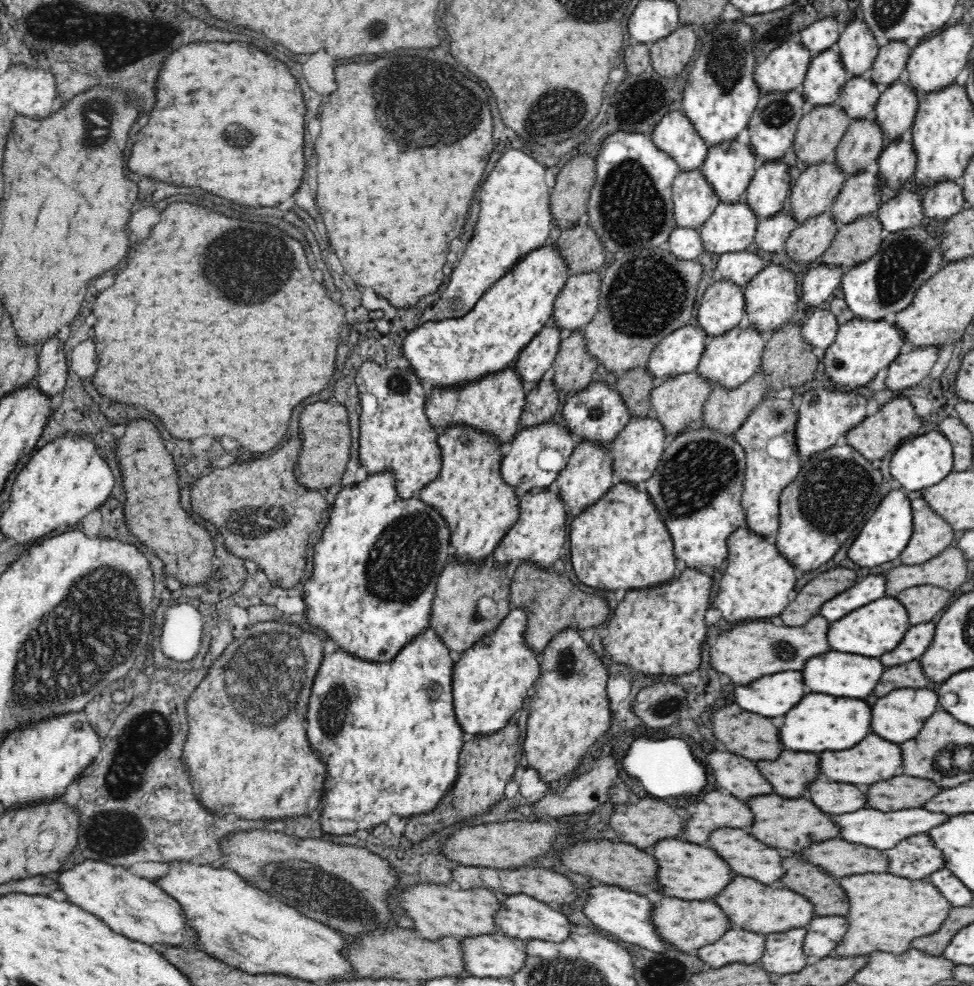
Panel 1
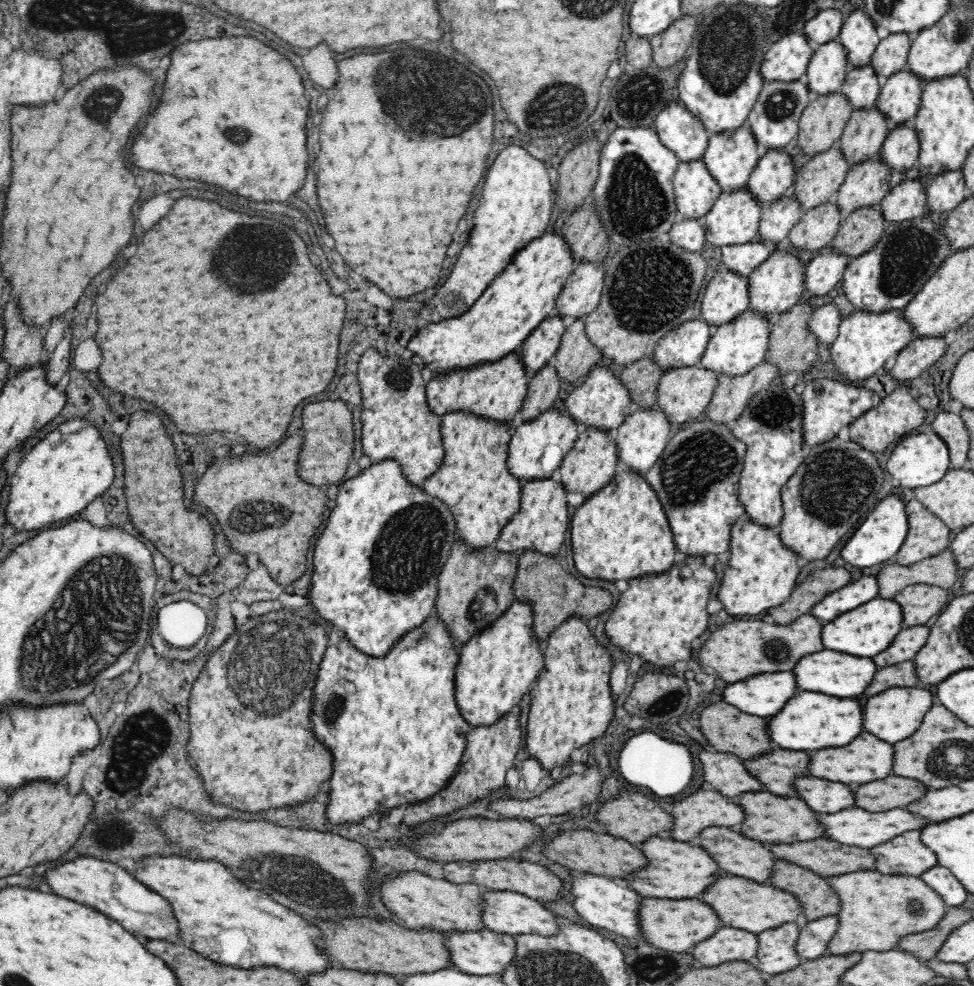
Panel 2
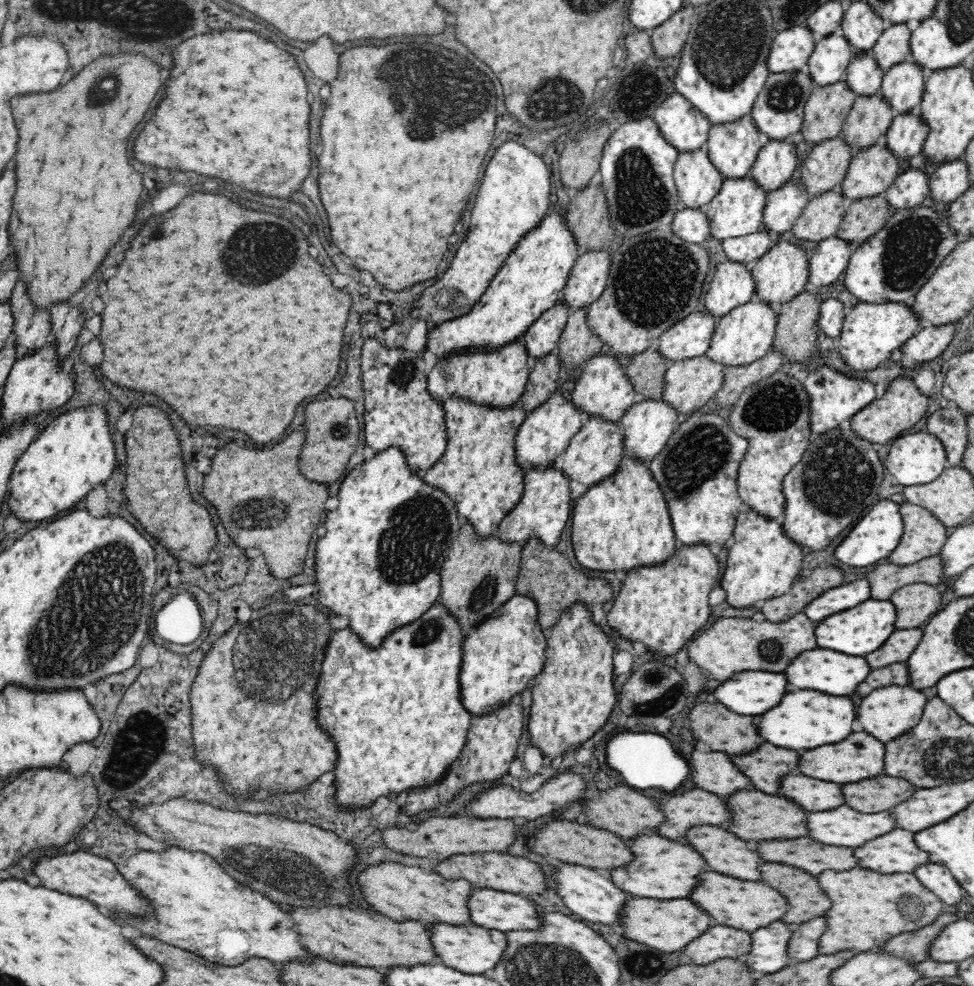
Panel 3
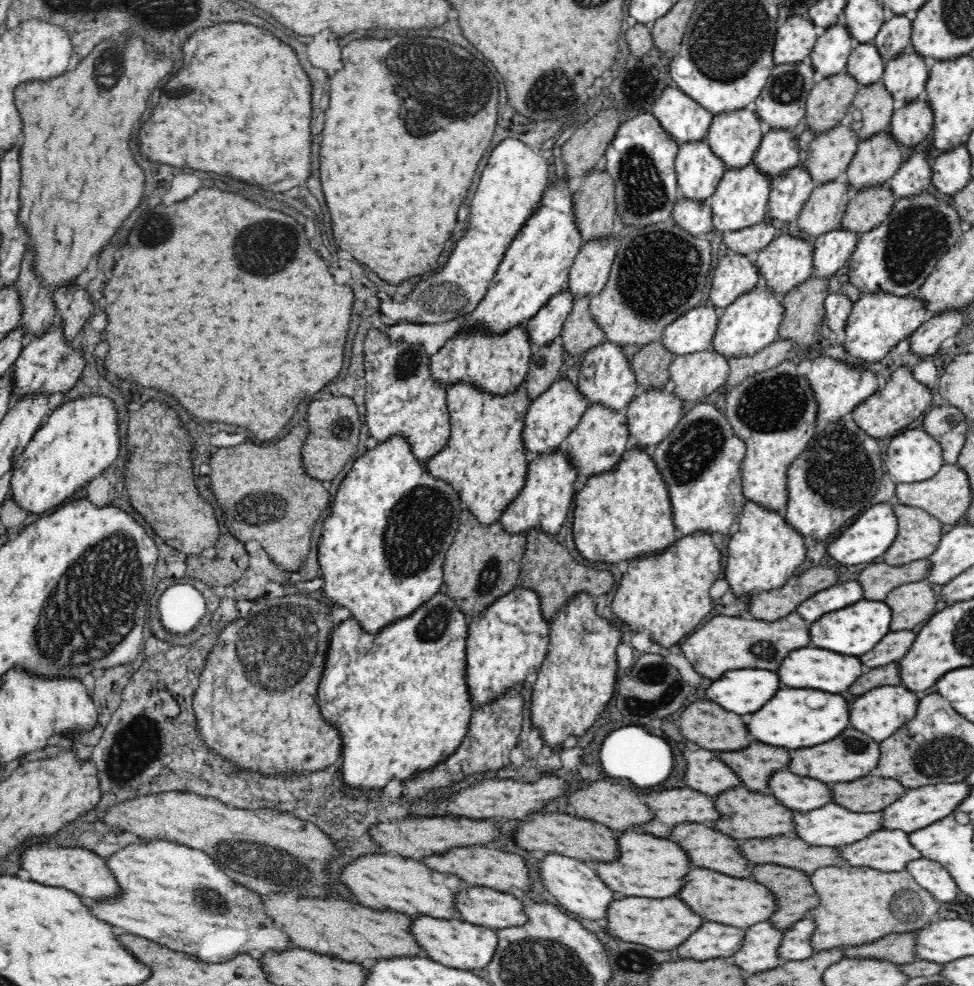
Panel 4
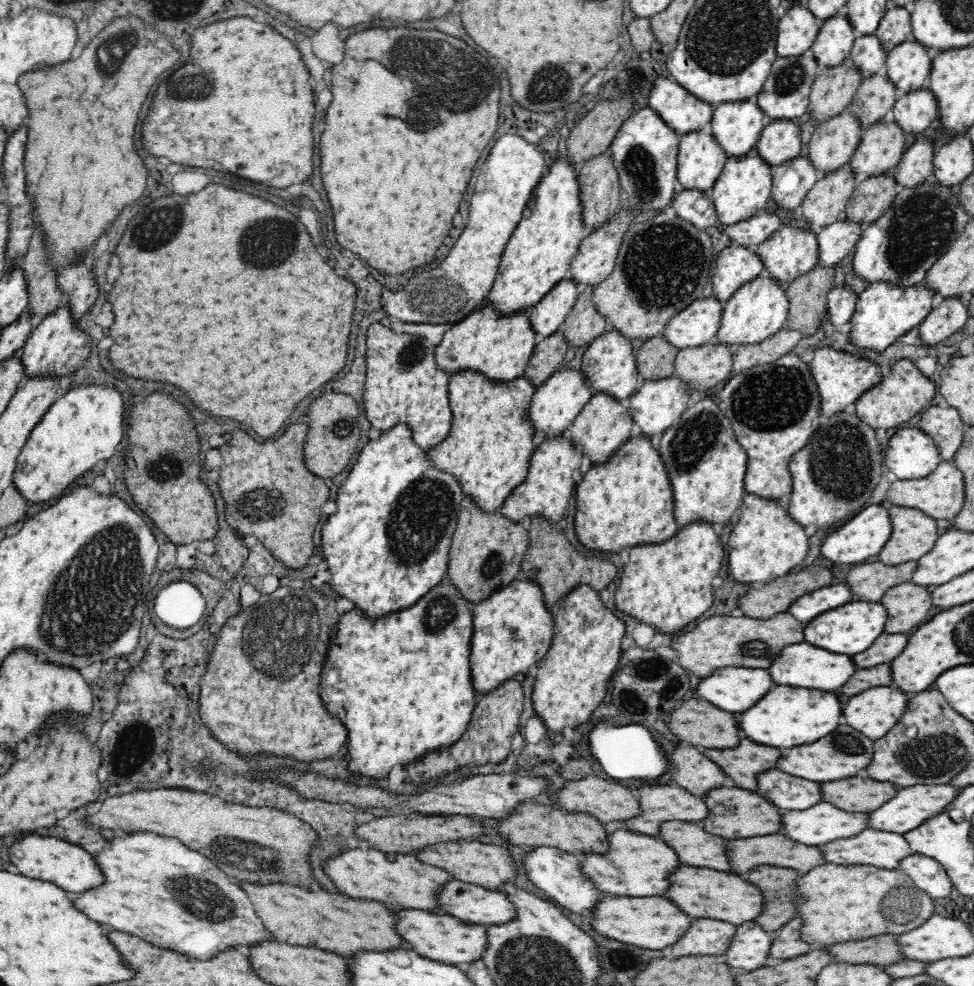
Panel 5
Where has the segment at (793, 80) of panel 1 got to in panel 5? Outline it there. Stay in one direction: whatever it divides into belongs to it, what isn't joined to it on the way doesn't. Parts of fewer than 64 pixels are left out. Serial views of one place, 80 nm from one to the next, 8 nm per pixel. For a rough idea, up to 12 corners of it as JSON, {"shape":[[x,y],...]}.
{"shape":[[803,7],[787,10],[777,28],[777,57],[799,57],[819,33]]}

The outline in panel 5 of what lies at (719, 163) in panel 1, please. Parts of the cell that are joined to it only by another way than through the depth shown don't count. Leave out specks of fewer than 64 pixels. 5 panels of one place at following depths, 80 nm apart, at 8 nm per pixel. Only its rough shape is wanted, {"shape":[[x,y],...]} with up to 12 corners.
{"shape":[[752,97],[713,108],[707,130],[727,159],[746,158],[764,130]]}

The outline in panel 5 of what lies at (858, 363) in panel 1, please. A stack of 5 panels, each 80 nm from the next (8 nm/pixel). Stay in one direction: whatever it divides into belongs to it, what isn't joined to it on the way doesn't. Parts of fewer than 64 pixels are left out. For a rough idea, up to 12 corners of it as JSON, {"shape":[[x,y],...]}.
{"shape":[[924,284],[859,294],[849,340],[884,352],[935,304]]}

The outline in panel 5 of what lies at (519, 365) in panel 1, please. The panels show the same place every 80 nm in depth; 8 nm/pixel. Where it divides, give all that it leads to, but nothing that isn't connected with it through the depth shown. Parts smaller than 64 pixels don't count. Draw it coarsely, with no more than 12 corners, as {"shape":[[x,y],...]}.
{"shape":[[561,280],[528,312],[543,339],[562,329],[581,289]]}

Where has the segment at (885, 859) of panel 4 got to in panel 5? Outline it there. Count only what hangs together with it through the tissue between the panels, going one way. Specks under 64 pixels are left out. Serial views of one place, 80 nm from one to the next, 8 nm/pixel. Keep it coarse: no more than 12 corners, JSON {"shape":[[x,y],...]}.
{"shape":[[868,827],[820,846],[827,862],[894,870],[916,854],[900,832]]}

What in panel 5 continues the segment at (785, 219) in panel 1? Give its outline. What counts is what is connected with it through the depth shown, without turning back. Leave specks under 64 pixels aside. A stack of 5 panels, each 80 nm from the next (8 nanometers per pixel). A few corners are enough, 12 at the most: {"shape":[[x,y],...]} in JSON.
{"shape":[[808,158],[771,168],[771,198],[795,213],[820,176]]}

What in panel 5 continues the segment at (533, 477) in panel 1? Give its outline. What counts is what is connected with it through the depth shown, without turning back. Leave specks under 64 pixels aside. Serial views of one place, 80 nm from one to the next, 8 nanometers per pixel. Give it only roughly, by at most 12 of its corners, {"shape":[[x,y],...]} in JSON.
{"shape":[[565,365],[534,391],[536,443],[562,436],[593,395]]}

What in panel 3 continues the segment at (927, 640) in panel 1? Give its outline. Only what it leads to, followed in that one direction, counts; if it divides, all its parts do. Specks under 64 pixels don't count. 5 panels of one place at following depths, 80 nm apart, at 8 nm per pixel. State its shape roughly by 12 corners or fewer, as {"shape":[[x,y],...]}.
{"shape":[[920,627],[898,630],[868,654],[872,668],[904,662],[922,640]]}

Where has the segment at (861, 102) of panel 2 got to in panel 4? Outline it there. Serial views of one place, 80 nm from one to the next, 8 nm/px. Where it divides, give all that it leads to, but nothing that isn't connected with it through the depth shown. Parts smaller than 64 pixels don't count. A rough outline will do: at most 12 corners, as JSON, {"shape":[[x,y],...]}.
{"shape":[[873,43],[857,44],[846,72],[859,87],[879,83],[885,64]]}

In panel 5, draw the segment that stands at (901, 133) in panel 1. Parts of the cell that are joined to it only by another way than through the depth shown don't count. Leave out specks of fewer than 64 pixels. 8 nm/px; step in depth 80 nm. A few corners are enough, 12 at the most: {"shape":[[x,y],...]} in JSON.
{"shape":[[908,40],[884,72],[900,96],[927,86],[928,49]]}

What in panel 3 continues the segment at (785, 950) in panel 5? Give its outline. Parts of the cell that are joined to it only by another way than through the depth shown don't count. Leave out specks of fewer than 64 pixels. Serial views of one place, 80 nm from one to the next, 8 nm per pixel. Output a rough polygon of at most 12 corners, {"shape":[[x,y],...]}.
{"shape":[[826,918],[796,924],[788,945],[793,961],[819,955]]}

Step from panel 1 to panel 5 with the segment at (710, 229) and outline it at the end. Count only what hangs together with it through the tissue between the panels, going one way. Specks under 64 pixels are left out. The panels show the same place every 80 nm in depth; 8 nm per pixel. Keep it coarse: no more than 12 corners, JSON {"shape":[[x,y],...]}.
{"shape":[[755,149],[728,159],[710,192],[731,227],[771,200],[771,168]]}

